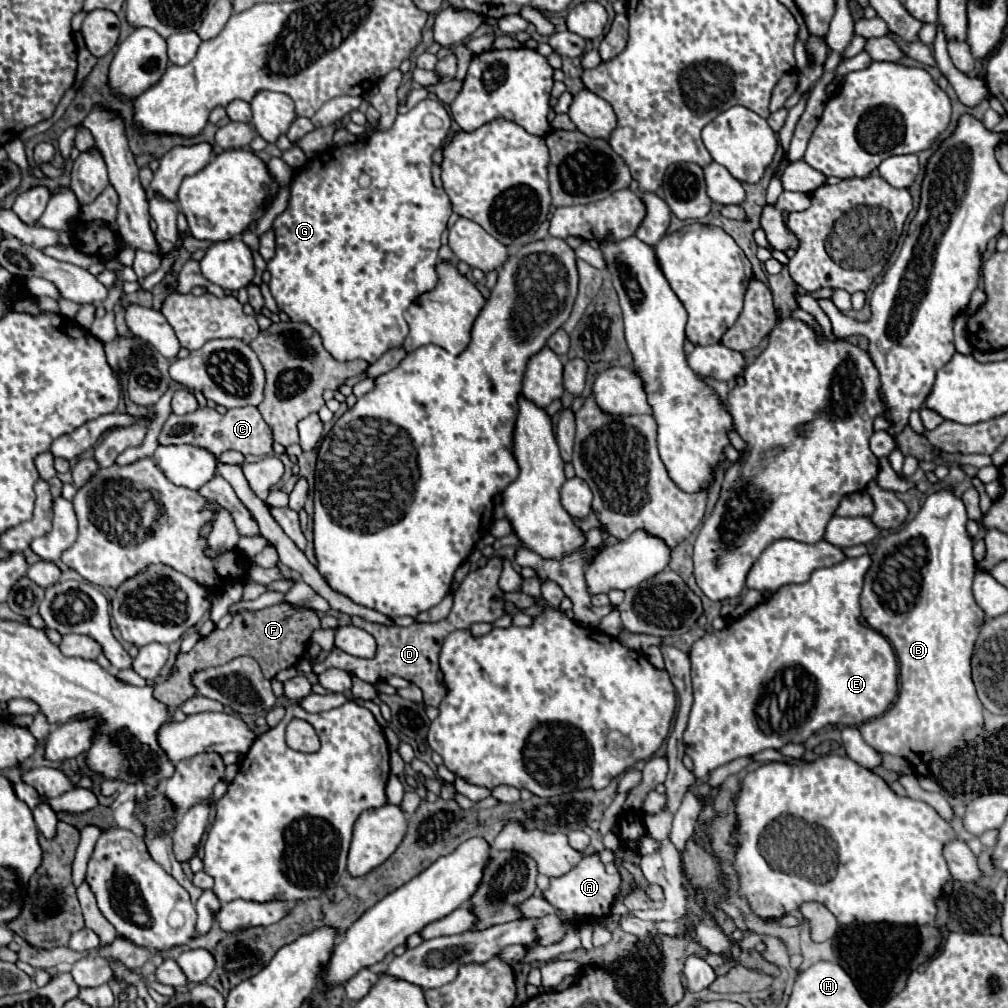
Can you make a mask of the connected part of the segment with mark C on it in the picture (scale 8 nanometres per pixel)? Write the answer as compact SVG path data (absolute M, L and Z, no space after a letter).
M256 406L232 408L224 414L210 408L198 408L196 412L184 416L170 414L162 426L158 444L190 444L196 448L204 448L214 456L220 456L228 450L272 450L272 434Z

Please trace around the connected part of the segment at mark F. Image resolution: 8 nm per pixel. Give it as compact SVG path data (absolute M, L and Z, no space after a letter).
M280 602L256 612L244 612L232 616L232 622L226 630L214 628L208 636L198 640L198 644L192 648L190 654L178 654L178 660L174 664L176 672L168 682L154 686L154 696L170 708L180 708L186 700L196 696L196 688L190 684L190 676L194 672L226 664L240 656L252 656L260 664L264 676L274 678L276 672L296 666L296 662L306 654L310 646L312 632L318 628L320 628L320 618L316 616L316 612L308 608L292 608L290 602Z

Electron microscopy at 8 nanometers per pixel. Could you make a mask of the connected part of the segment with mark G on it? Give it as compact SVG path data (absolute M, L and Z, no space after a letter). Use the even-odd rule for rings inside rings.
M426 98L426 100L418 102L414 108L410 108L406 114L398 114L392 128L378 130L372 136L368 136L366 140L358 140L358 142L348 144L344 148L330 148L328 152L324 152L324 154L316 156L314 160L310 160L310 164L294 176L290 206L286 208L286 212L282 212L274 220L276 256L268 262L268 272L272 276L270 292L272 292L278 308L282 312L286 312L290 316L290 320L304 322L320 334L324 348L332 354L334 360L346 362L346 360L360 358L360 360L366 360L368 364L374 364L390 348L400 348L404 344L404 338L408 336L408 324L404 320L404 312L406 312L408 304L412 304L412 300L416 300L416 296L422 296L424 292L428 292L428 288L436 288L436 264L440 262L438 250L442 246L440 236L448 226L448 218L452 214L452 204L448 200L448 194L434 186L430 168L434 164L432 154L448 142L450 126L452 126L452 120L450 120L448 112L444 110L444 106L436 100ZM362 172L370 174L370 178L372 178L368 188L360 188L360 184L358 184L358 176Z

